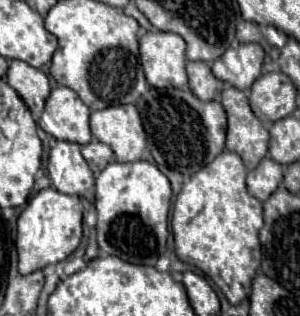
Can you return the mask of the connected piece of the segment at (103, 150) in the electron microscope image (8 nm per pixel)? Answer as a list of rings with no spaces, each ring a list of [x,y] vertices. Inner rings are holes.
[[[97,140],[85,144],[81,148],[81,152],[83,152],[83,158],[87,160],[87,164],[89,164],[89,168],[93,170],[95,176],[113,160],[113,150],[107,144],[97,142]]]

